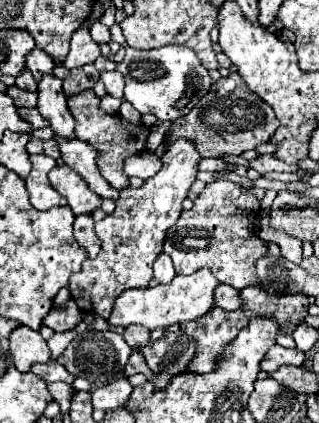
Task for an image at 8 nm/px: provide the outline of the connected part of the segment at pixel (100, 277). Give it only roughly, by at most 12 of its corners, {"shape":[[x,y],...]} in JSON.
{"shape":[[177,140],[141,188],[95,224],[101,252],[69,278],[107,318],[153,264],[195,182],[199,152]]}

